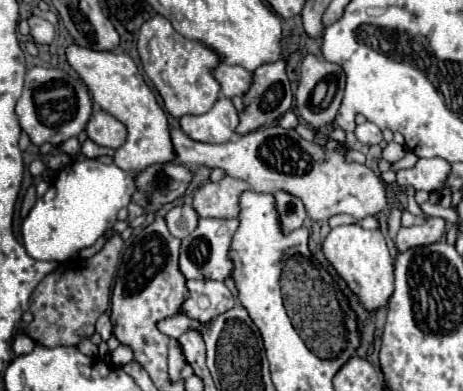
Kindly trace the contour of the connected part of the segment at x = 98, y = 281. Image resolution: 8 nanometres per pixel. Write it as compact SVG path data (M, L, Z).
M113 235L91 259L73 257L59 263L59 267L49 273L31 295L33 321L25 327L25 333L43 347L79 345L79 341L91 337L95 333L97 317L109 307L111 283L121 257L121 247L123 239Z

